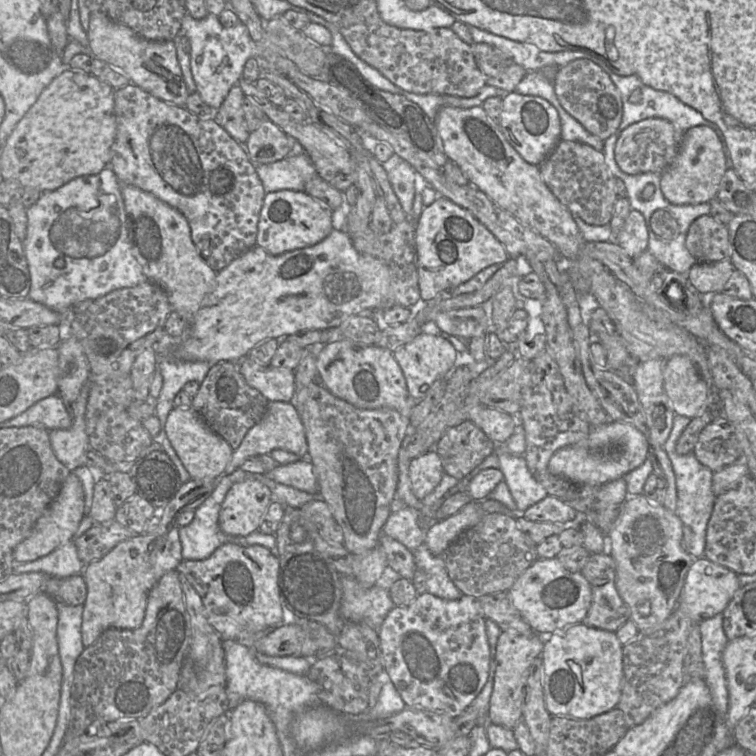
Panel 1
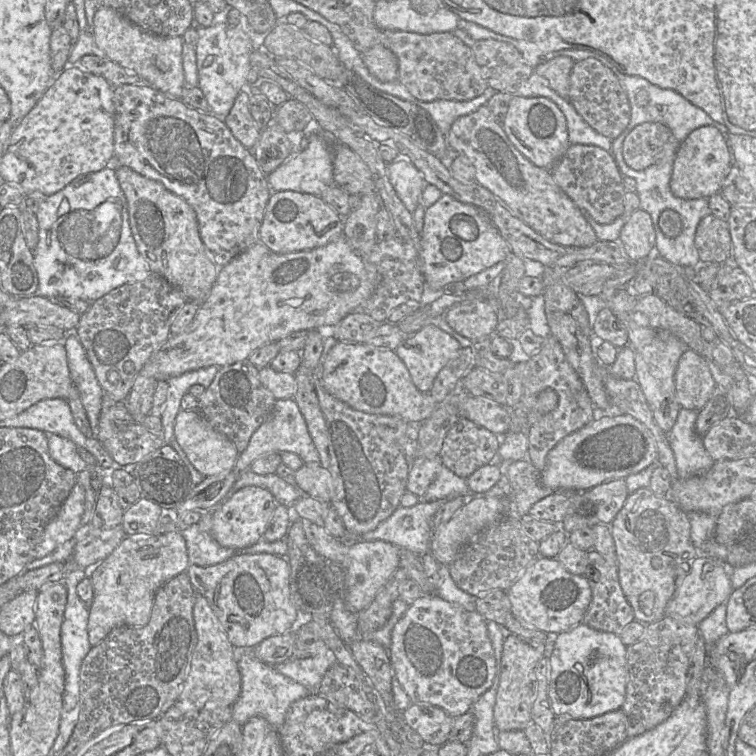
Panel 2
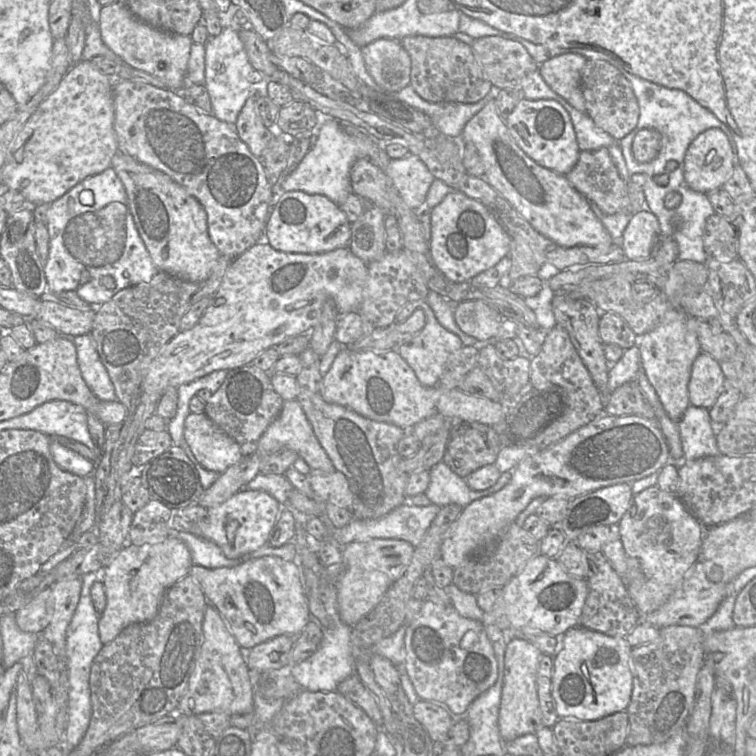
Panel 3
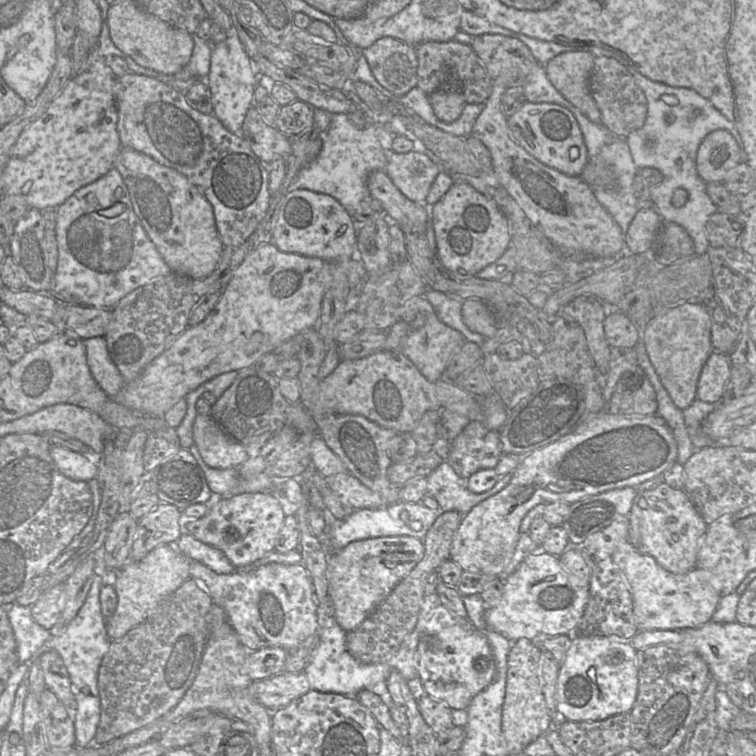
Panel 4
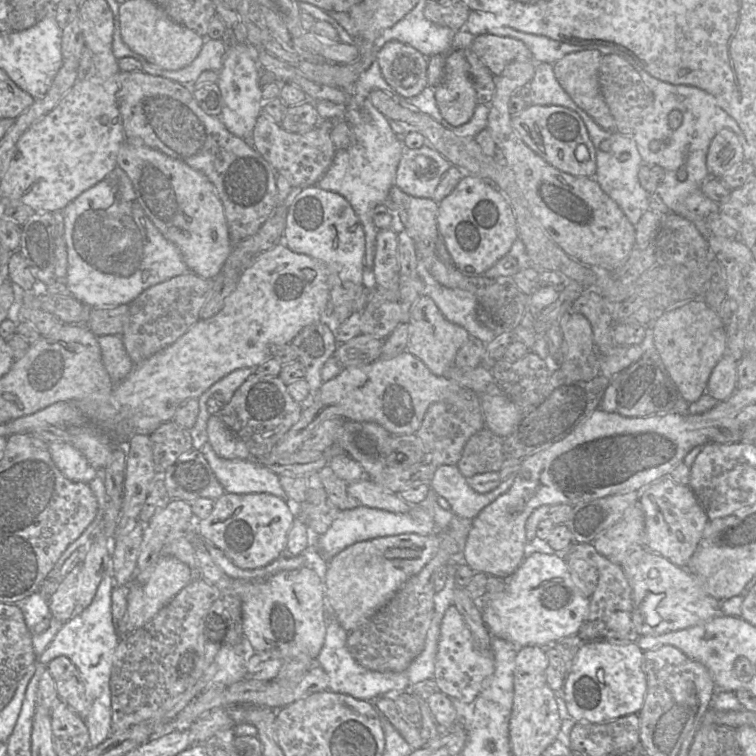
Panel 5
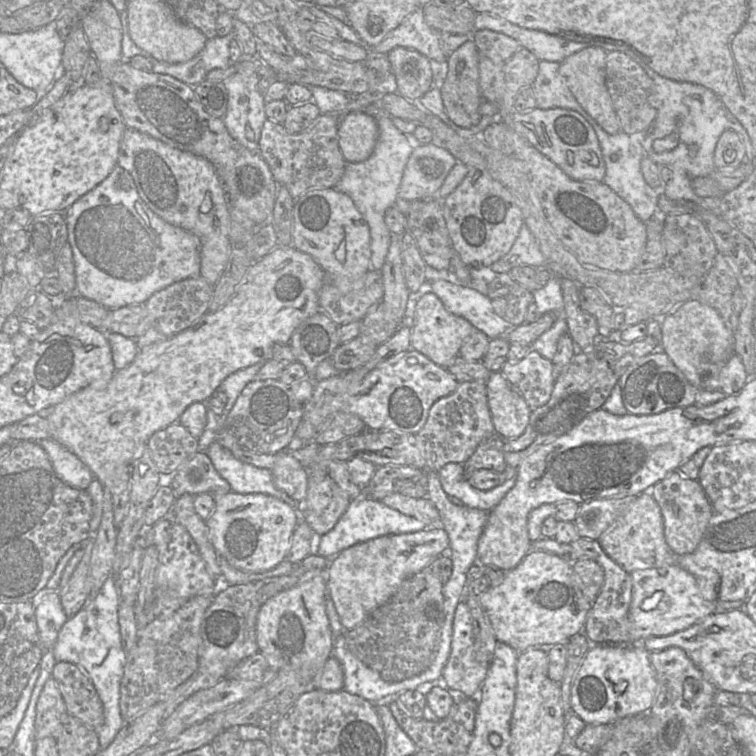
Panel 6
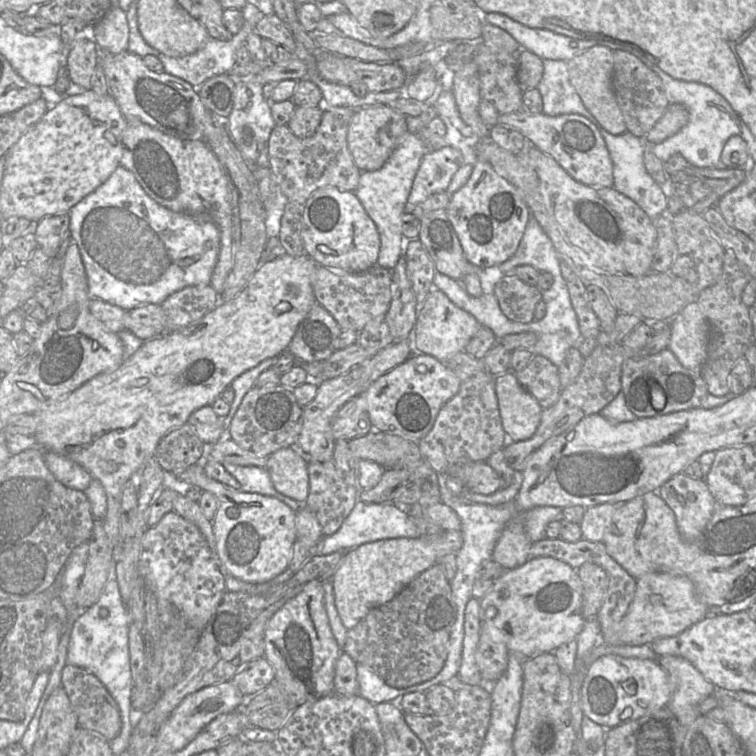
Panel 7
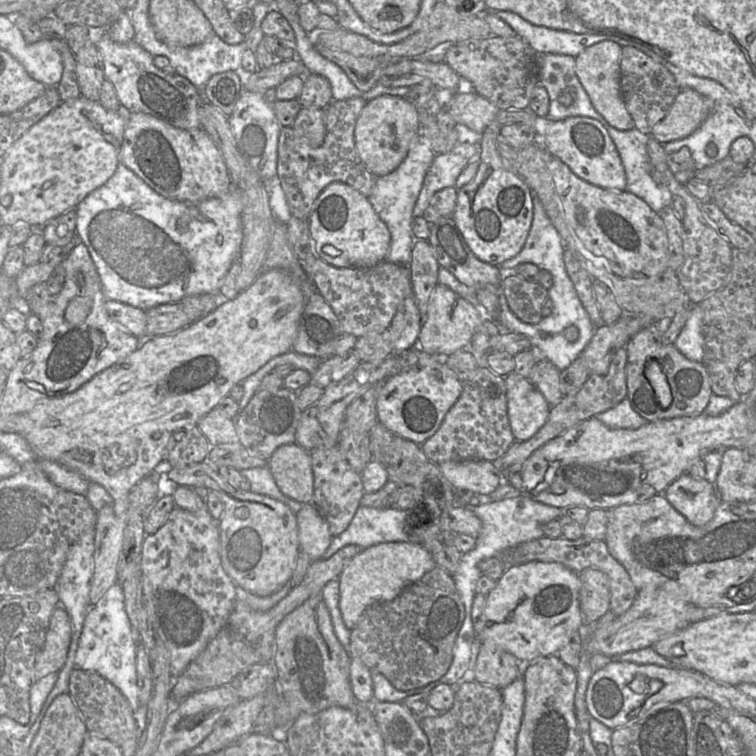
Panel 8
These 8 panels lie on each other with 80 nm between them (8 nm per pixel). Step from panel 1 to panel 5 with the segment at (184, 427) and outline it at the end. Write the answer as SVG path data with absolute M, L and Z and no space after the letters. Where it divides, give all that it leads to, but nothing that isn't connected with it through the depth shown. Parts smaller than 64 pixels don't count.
M210 415L207 421L207 435L207 442L222 458L247 460L251 455L245 443L231 433L218 415Z

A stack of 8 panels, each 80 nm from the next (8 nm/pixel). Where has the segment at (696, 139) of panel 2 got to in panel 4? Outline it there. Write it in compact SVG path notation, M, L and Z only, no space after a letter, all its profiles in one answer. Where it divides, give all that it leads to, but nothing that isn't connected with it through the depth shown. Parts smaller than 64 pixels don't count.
M726 130L710 132L701 142L696 157L696 169L707 184L723 182L743 160L743 152L734 137Z

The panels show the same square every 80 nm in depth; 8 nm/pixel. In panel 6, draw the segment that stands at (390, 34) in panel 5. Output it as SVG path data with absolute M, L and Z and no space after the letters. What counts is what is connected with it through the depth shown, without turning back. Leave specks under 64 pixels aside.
M421 5L398 27L388 33L374 47L374 52L387 54L396 47L418 51L433 64L445 64L446 55L442 50L442 34L427 25Z

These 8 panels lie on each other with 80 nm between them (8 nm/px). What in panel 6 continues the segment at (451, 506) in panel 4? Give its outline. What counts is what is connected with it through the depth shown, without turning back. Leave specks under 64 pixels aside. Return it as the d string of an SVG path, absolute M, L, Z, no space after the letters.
M447 463L437 473L453 503L485 511L493 509L516 483L512 477L488 491L475 489L465 478L463 464L457 463Z

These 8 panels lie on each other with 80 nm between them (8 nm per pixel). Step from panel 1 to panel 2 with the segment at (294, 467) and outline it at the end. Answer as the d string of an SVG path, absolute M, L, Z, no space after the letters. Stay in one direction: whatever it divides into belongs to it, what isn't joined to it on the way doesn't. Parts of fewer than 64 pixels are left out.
M304 463L295 471L295 483L303 495L331 504L333 479L330 472L320 463Z

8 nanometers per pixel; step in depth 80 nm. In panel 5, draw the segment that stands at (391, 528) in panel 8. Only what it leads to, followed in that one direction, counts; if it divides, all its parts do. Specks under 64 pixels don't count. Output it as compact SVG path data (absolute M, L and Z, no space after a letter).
M422 504L413 506L408 513L394 513L360 505L339 511L326 533L316 538L316 548L326 561L330 561L336 554L356 542L404 533L426 536L435 532L434 518Z

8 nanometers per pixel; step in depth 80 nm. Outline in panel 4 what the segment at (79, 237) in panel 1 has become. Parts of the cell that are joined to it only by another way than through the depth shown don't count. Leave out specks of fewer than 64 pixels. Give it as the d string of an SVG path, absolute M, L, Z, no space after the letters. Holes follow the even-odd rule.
M115 167L96 181L75 191L57 207L56 213L58 263L52 279L52 289L57 292L69 292L78 304L112 309L123 297L135 289L154 283L173 273L143 228L133 209L128 188ZM89 193L95 195L94 205L89 204L86 199Z

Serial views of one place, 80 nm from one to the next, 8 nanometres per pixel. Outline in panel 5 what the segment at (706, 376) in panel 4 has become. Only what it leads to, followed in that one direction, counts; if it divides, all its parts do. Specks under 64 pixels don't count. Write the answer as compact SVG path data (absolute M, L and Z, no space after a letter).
M725 354L714 367L708 383L706 393L723 402L732 396L737 390L738 362L728 354Z

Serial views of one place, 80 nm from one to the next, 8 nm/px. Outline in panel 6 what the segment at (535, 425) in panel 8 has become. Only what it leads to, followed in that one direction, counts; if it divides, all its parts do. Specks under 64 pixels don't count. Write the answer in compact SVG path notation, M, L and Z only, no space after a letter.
M500 372L491 373L486 387L495 433L504 440L521 436L531 414L524 398L509 385Z

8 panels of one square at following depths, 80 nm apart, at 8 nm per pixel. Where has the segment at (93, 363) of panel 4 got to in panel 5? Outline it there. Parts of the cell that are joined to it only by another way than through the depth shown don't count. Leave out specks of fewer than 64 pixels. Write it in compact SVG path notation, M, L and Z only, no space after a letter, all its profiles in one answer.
M118 335L98 337L102 361L114 384L121 382L135 366Z

